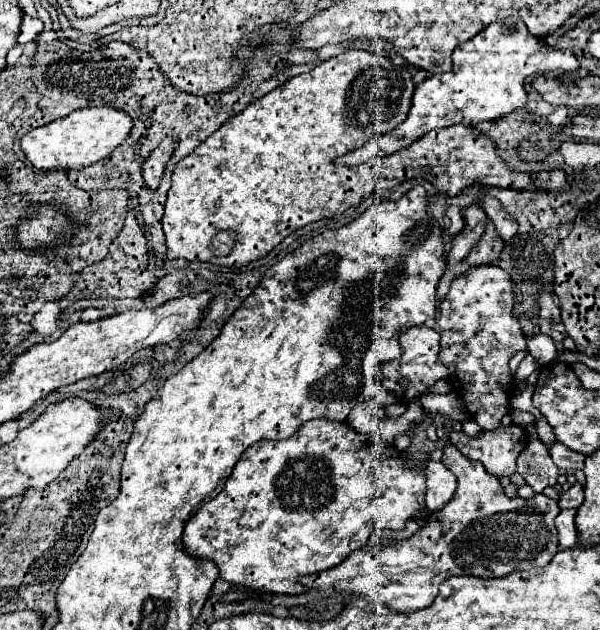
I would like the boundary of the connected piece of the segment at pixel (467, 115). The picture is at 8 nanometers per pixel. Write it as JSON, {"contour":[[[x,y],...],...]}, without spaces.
{"contour":[[[500,21],[492,23],[486,29],[482,29],[482,33],[478,33],[476,37],[468,39],[466,43],[454,49],[450,71],[432,75],[418,85],[412,97],[412,107],[404,123],[400,123],[390,133],[368,139],[366,145],[346,153],[344,157],[338,159],[338,163],[360,165],[378,155],[378,151],[382,151],[384,155],[392,155],[398,149],[408,147],[410,143],[414,143],[416,139],[438,127],[448,127],[456,123],[478,125],[480,121],[486,119],[500,119],[526,105],[526,89],[524,89],[526,77],[552,71],[578,71],[578,69],[580,69],[580,59],[574,53],[570,53],[568,49],[560,51],[556,47],[546,45],[544,39],[530,35],[526,25],[522,25],[522,21],[516,21],[514,27],[506,27]]]}

